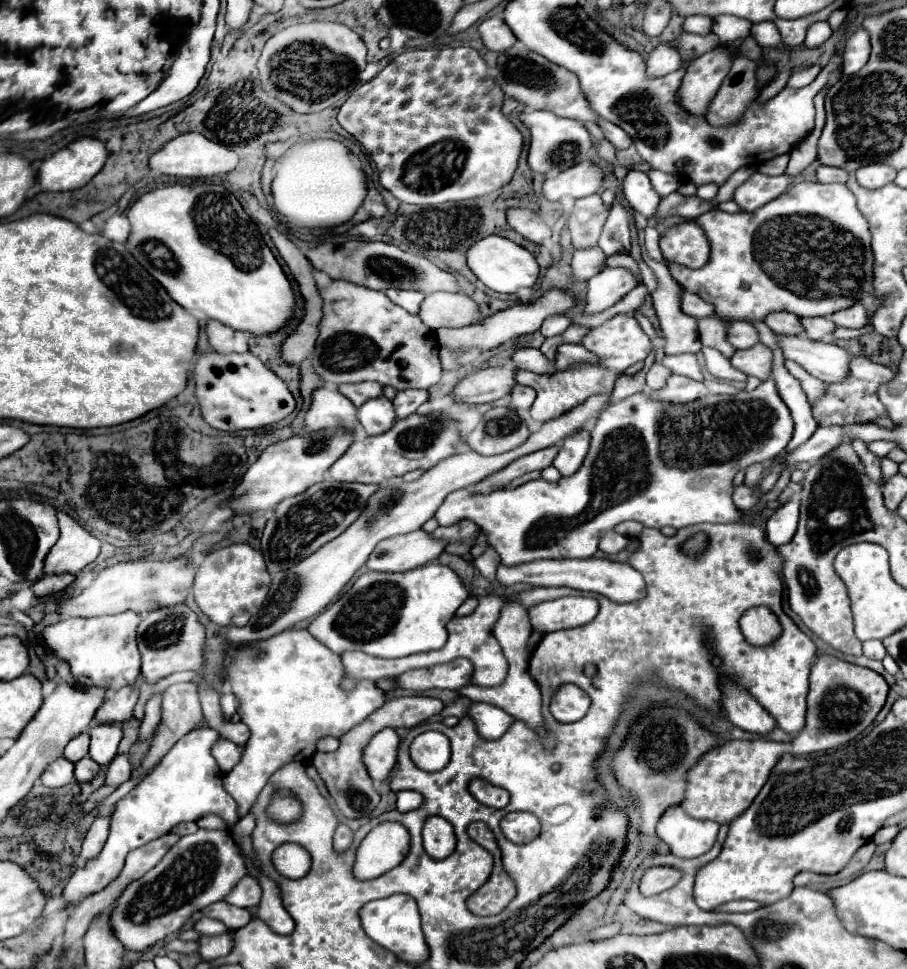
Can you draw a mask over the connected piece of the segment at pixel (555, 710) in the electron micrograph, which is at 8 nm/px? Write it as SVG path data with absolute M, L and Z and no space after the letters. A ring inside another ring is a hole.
M560 685L552 695L550 712L557 721L571 723L584 717L590 707L590 697L576 685Z

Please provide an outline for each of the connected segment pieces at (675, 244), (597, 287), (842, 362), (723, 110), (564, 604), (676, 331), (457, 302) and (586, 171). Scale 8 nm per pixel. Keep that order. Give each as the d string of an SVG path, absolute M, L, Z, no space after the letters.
M684 223L660 237L660 249L666 261L698 269L708 261L708 239L694 223Z
M606 267L588 281L586 313L600 313L620 301L638 285L634 273L622 267Z
M776 335L776 341L784 359L796 361L824 383L840 381L848 375L848 361L852 355L834 343L812 341L804 335Z
M734 59L732 69L722 81L718 93L708 103L706 119L710 125L732 125L756 97L756 63Z
M569 596L536 605L528 609L528 613L532 623L528 647L534 651L544 635L588 623L598 613L598 603L593 597Z
M646 249L642 253L644 261L648 263L648 267L654 271L656 277L660 277L660 285L658 289L654 291L652 295L652 305L654 305L654 311L658 315L658 323L660 323L660 331L662 331L662 337L664 337L664 353L666 355L680 355L680 353L698 353L702 349L700 341L698 341L698 323L696 319L688 317L686 313L682 313L680 309L680 285L672 279L666 263L660 263L660 261L654 261L648 257Z
M430 293L422 301L418 317L430 329L464 327L478 321L478 305L462 293Z
M582 161L566 171L560 171L558 175L544 181L544 197L548 201L558 201L564 195L570 195L574 199L588 197L592 193L598 193L604 183L604 171L594 161Z

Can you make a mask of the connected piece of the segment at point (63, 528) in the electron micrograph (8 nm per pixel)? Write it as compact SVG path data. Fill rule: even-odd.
M58 513L60 539L50 549L44 561L46 575L70 573L78 575L86 565L96 561L100 555L100 539L88 533L78 521L66 513Z

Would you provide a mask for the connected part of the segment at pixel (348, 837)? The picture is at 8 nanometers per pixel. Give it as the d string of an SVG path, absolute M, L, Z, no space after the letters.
M340 823L336 829L336 835L334 835L334 847L338 851L344 851L346 847L350 847L350 843L352 843L352 831Z

